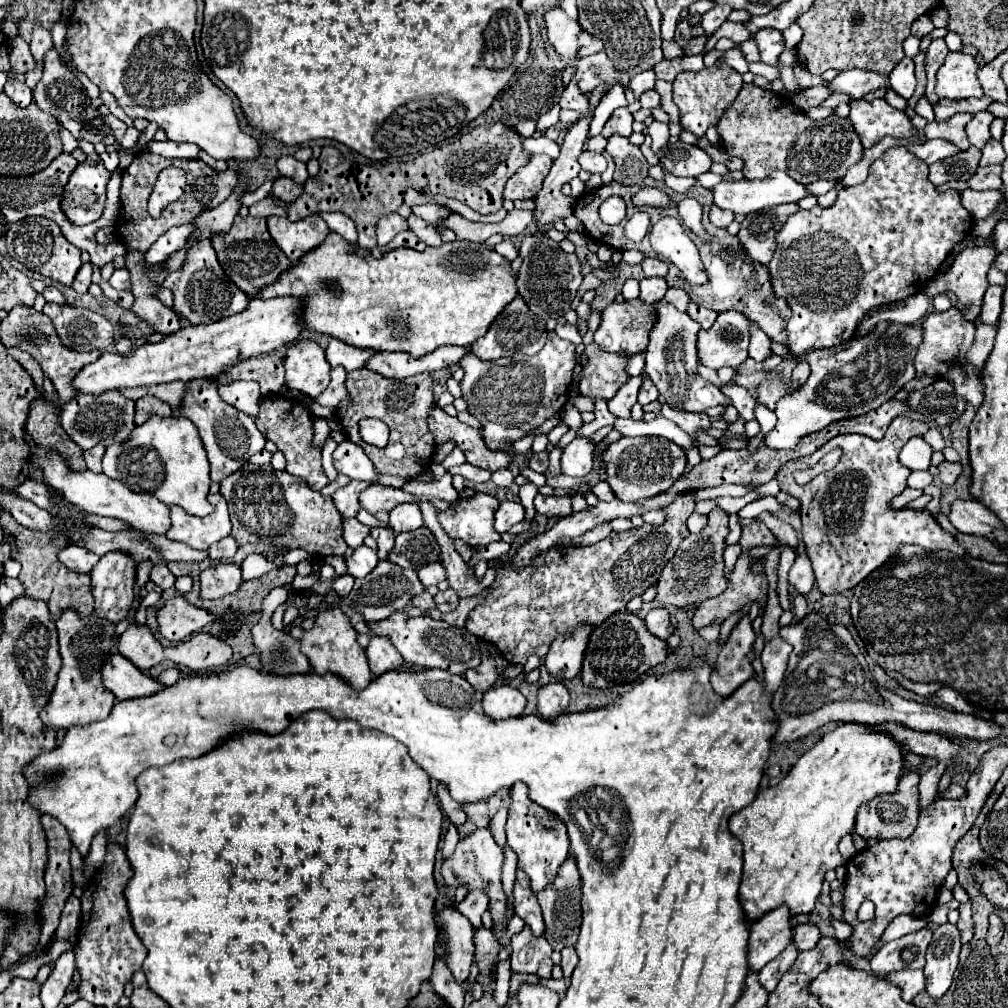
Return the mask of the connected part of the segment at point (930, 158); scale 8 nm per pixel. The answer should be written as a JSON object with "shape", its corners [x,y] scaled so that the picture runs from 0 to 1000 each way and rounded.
{"shape":[[[921,139],[919,143],[913,143],[913,145],[901,145],[913,159],[917,159],[919,163],[925,163],[925,161],[931,161],[931,159],[937,159],[937,157],[942,157],[946,153],[952,153],[954,149],[948,147],[944,141],[940,139]]]}

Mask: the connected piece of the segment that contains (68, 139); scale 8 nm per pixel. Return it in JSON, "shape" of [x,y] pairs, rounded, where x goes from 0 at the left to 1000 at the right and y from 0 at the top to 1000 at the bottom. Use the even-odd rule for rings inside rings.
{"shape":[[[58,121],[58,124],[60,125],[60,138],[62,139],[63,152],[70,152],[77,147],[77,141],[60,121]]]}

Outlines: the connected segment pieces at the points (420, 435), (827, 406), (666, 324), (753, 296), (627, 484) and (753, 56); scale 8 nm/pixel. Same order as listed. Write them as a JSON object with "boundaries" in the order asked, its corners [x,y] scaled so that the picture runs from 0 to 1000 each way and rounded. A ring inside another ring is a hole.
{"boundaries":[[[[353,367],[347,369],[343,375],[345,399],[333,405],[333,415],[339,421],[343,435],[351,440],[357,440],[365,454],[371,458],[375,470],[391,470],[403,476],[413,474],[415,470],[425,468],[425,460],[429,458],[433,440],[425,427],[425,411],[427,405],[433,403],[431,387],[429,387],[429,373],[427,369],[419,369],[413,373],[405,373],[401,377],[381,375],[369,367]],[[359,415],[375,415],[387,425],[387,437],[383,444],[373,444],[363,440],[355,431],[355,419]]],[[[883,319],[877,331],[859,331],[845,335],[829,345],[815,345],[798,353],[804,363],[802,379],[790,389],[778,393],[770,403],[772,421],[760,431],[762,444],[788,444],[796,433],[819,425],[823,419],[855,413],[887,395],[895,383],[909,375],[907,353],[915,337],[915,323]]],[[[661,298],[653,300],[653,317],[645,329],[645,341],[641,347],[641,373],[649,379],[649,383],[659,393],[661,401],[665,405],[677,407],[677,409],[700,409],[706,403],[718,401],[722,395],[698,377],[690,365],[692,365],[692,349],[690,349],[690,337],[692,337],[694,323],[679,310],[671,308]]],[[[722,230],[714,232],[714,244],[710,238],[696,240],[690,234],[687,234],[687,240],[694,248],[694,254],[698,258],[704,280],[698,286],[685,284],[685,290],[683,290],[685,298],[698,306],[708,308],[708,310],[718,310],[718,308],[738,310],[746,319],[750,319],[764,333],[764,337],[778,341],[778,325],[780,325],[780,319],[782,319],[782,313],[786,308],[782,306],[782,300],[778,300],[778,296],[772,296],[766,290],[762,264],[742,258],[742,254],[738,254],[738,250],[734,246],[732,234],[726,234]],[[712,252],[714,252],[714,256],[712,256]]],[[[655,433],[615,435],[613,438],[607,438],[599,448],[599,460],[603,470],[601,478],[605,480],[611,494],[619,498],[631,498],[661,488],[679,470],[681,450],[675,442]]],[[[740,40],[740,42],[732,44],[732,48],[736,50],[740,62],[754,62],[754,54],[752,54],[752,48],[750,48],[748,40]]]]}

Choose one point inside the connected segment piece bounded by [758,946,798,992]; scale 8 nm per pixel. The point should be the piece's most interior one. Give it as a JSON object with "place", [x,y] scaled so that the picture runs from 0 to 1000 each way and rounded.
{"place":[763,968]}

